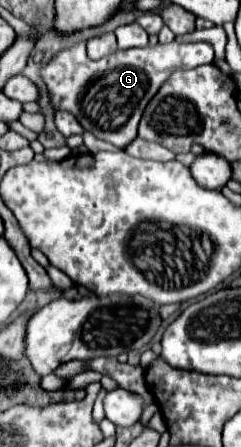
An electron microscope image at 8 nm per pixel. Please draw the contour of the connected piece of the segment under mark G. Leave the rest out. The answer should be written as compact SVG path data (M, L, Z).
M86 41L60 49L42 69L40 77L46 83L50 103L56 111L72 113L78 123L102 141L110 141L124 149L138 135L140 117L158 93L162 83L178 69L192 69L214 61L210 43L166 43L142 49L118 49L98 61L86 53Z

